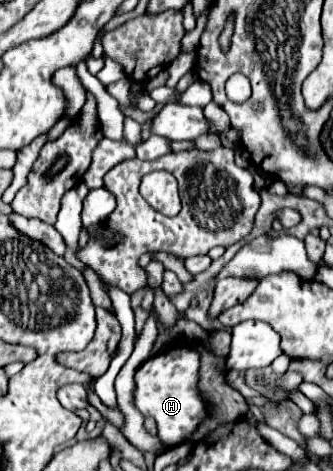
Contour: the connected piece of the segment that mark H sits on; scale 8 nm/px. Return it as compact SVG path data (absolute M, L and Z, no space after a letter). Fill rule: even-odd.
M183 336L175 338L159 354L145 360L135 372L133 406L145 416L157 422L157 436L167 446L179 446L193 436L199 424L209 416L207 400L199 390L199 360L201 352L197 346Z

